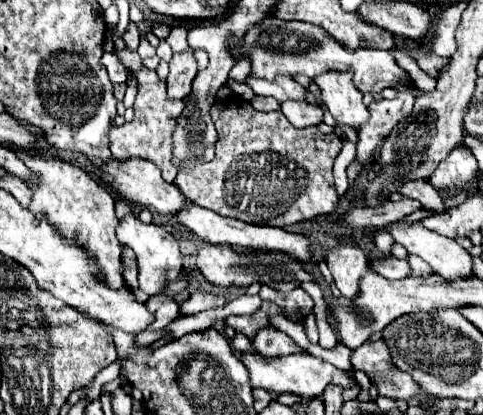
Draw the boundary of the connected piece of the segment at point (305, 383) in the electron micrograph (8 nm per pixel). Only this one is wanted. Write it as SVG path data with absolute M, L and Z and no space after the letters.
M243 353L241 359L243 359L243 363L249 371L251 387L261 387L261 389L267 389L267 391L275 391L277 395L293 393L293 395L299 395L303 399L317 399L317 397L323 395L327 385L337 385L341 389L359 387L357 379L349 371L341 371L341 369L333 367L331 363L327 363L323 359L317 359L313 355L287 355L287 357L271 357L269 361L265 361L259 355Z

